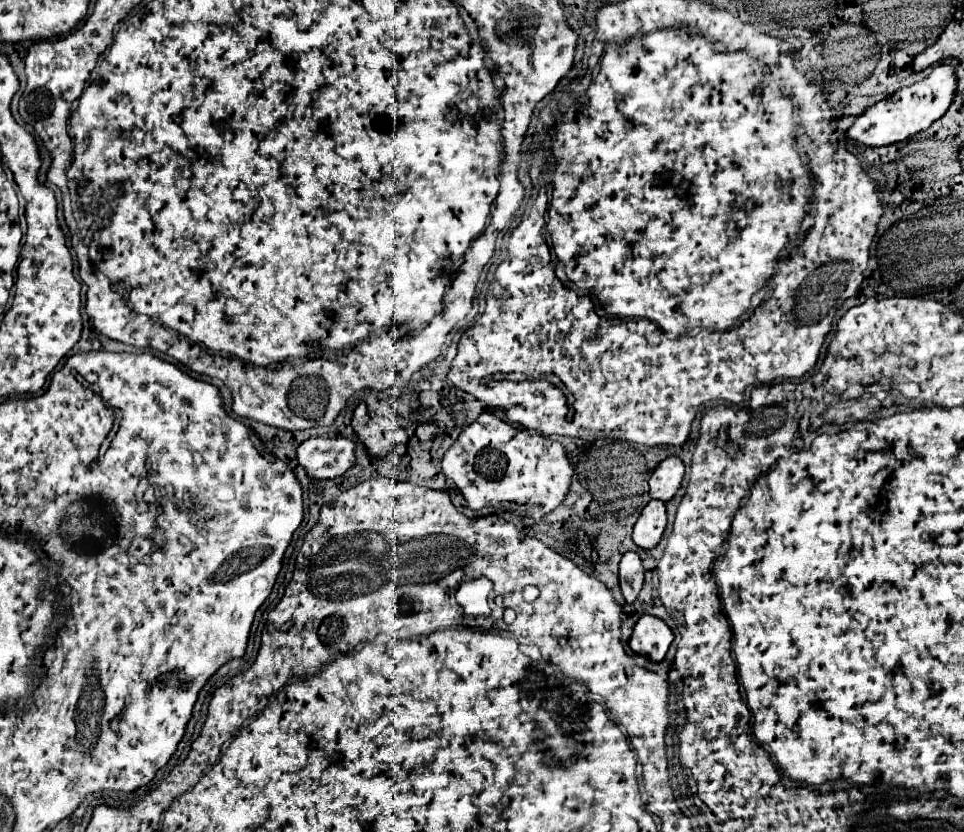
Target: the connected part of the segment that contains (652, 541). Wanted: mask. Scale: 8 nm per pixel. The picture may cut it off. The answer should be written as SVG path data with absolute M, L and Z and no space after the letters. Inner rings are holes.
M649 501L647 507L641 511L641 517L637 519L635 527L633 527L633 541L637 543L637 547L643 549L653 549L667 525L667 511L665 511L665 503L663 501Z

